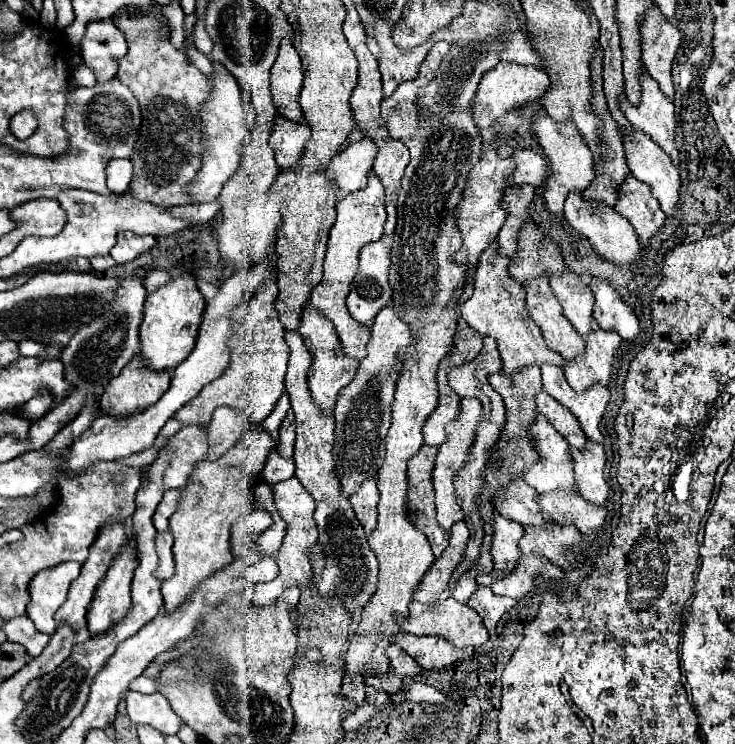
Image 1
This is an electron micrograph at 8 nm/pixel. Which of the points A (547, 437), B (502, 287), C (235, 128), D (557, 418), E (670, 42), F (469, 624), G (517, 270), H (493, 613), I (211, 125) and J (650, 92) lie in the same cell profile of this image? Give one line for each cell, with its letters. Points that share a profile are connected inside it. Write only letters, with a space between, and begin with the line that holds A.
A
B
C I
D
E
F
G
H
J

